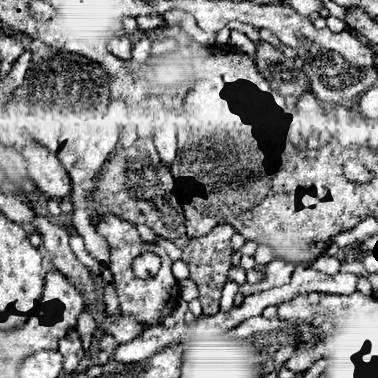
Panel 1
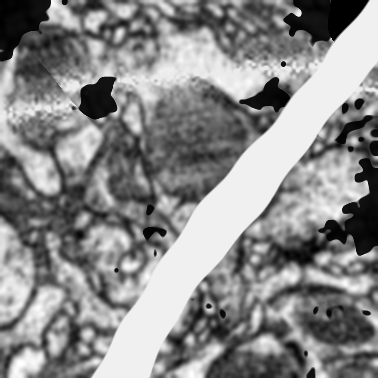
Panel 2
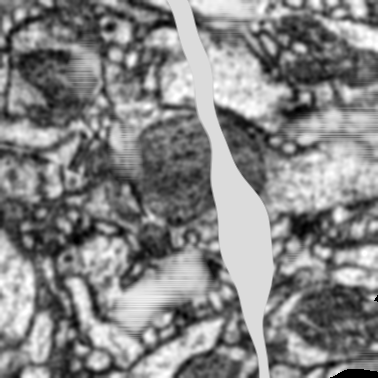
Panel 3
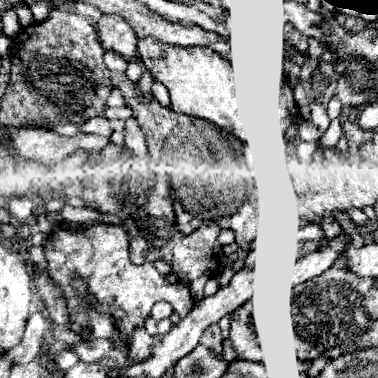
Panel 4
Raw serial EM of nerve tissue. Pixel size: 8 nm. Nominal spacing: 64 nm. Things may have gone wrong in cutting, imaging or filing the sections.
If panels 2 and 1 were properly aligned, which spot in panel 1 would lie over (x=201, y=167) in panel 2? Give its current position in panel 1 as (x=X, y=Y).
(x=233, y=191)

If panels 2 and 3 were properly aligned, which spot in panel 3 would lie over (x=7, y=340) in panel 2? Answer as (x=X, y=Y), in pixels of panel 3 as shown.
(x=14, y=355)

